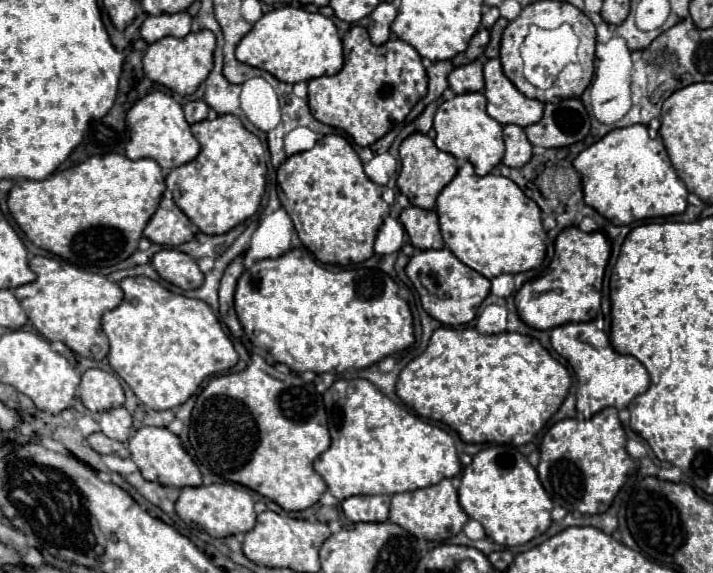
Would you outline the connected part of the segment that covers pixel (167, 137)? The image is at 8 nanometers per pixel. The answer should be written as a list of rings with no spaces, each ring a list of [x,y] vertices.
[[[150,92],[142,100],[138,100],[128,110],[126,124],[128,124],[128,132],[130,132],[130,140],[126,144],[126,156],[130,160],[152,158],[162,168],[170,170],[170,168],[178,168],[186,162],[192,162],[200,152],[200,144],[190,132],[190,124],[184,118],[182,106],[164,92]]]

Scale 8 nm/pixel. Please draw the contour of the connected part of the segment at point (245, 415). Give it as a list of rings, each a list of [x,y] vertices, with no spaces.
[[[254,362],[242,372],[214,376],[196,398],[190,422],[190,444],[198,462],[210,472],[226,482],[236,482],[262,494],[286,512],[298,512],[314,506],[326,490],[326,482],[314,470],[314,460],[330,446],[326,410],[314,384],[304,382],[300,376],[280,380],[258,368]]]

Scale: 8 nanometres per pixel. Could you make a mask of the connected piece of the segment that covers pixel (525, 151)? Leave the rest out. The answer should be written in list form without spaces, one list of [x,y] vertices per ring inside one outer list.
[[[516,124],[504,126],[504,144],[506,144],[506,152],[502,158],[504,166],[520,168],[532,158],[532,144],[528,142],[524,128]]]

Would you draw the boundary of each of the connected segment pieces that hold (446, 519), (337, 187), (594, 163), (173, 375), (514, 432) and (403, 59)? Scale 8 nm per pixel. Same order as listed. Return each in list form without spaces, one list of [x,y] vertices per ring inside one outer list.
[[[442,480],[440,484],[420,488],[414,492],[404,492],[404,494],[394,494],[392,496],[392,506],[390,506],[390,520],[404,530],[410,530],[416,538],[424,540],[448,540],[454,538],[464,524],[468,522],[468,516],[460,508],[456,488],[452,486],[450,480]]]
[[[328,134],[312,150],[286,158],[278,168],[278,184],[298,238],[322,264],[350,266],[374,254],[374,240],[390,206],[382,200],[382,188],[364,174],[358,154],[344,136]]]
[[[644,124],[614,128],[580,152],[574,168],[582,174],[584,202],[616,226],[644,218],[682,214],[688,206],[688,190],[672,168],[660,134]]]
[[[146,276],[124,278],[120,282],[124,290],[124,300],[114,310],[102,316],[102,330],[110,340],[108,362],[112,370],[134,390],[134,394],[152,410],[170,410],[184,404],[190,396],[200,390],[200,384],[212,376],[230,370],[238,362],[238,352],[232,340],[222,330],[216,314],[206,306],[206,302],[196,298],[186,298],[166,290],[156,280]]]
[[[438,328],[432,338],[430,338],[430,344],[428,348],[424,350],[424,354],[420,354],[418,358],[414,358],[410,364],[406,364],[406,368],[400,372],[400,378],[398,378],[398,384],[396,384],[396,394],[400,396],[400,400],[410,406],[412,410],[416,410],[420,416],[424,418],[430,418],[430,420],[436,420],[436,422],[442,422],[450,428],[454,428],[460,438],[464,442],[472,442],[472,444],[484,444],[484,442],[490,442],[490,444],[512,444],[512,446],[520,446],[520,444],[526,444],[530,442],[544,426],[546,422],[550,420],[550,416],[560,408],[560,404],[564,402],[566,394],[568,394],[568,388],[570,388],[570,374],[568,370],[550,356],[550,352],[546,348],[542,348],[542,344],[530,336],[524,336],[524,334],[518,334],[518,332],[502,332],[502,334],[492,334],[492,336],[486,336],[486,334],[480,334],[476,332],[474,328]]]
[[[354,26],[344,36],[344,68],[334,76],[320,76],[308,82],[308,106],[322,124],[344,130],[358,146],[372,146],[398,126],[420,98],[426,96],[428,76],[420,54],[400,38],[374,46],[364,26]]]

